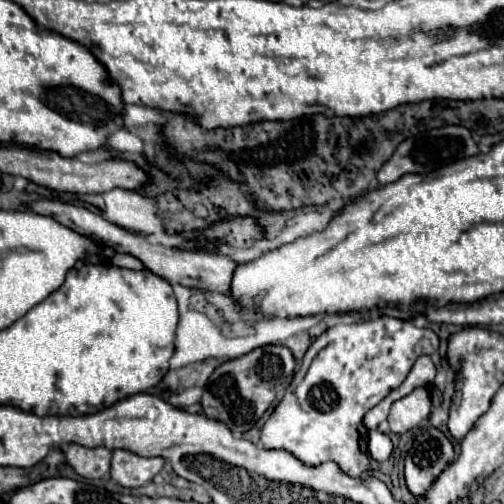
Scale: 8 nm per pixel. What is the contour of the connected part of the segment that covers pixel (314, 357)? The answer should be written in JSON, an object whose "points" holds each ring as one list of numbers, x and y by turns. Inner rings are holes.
{"points":[[379,317,375,321,335,325,327,329,315,343,307,349,299,371,295,373,283,401,275,407,271,417,261,429,261,443,265,449,283,449,293,453,305,465,317,467,321,463,333,461,349,477,361,477,369,465,367,453,367,427,363,425,363,415,375,407,383,397,399,387,407,373,411,371,419,355,433,355,439,349,439,337,431,329,419,329,411,321,401,321,395,317]]}

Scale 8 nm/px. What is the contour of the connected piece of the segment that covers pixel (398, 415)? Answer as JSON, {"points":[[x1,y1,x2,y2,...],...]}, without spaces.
{"points":[[425,387,415,389,411,395,395,401,389,413,389,425,393,433,407,433,415,425,419,425,431,411,429,391]]}

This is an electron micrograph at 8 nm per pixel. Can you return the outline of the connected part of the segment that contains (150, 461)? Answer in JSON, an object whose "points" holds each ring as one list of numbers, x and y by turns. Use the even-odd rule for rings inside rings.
{"points":[[115,449,111,459,111,479,123,487,141,487,163,469,163,463,163,457,139,457,125,449]]}

